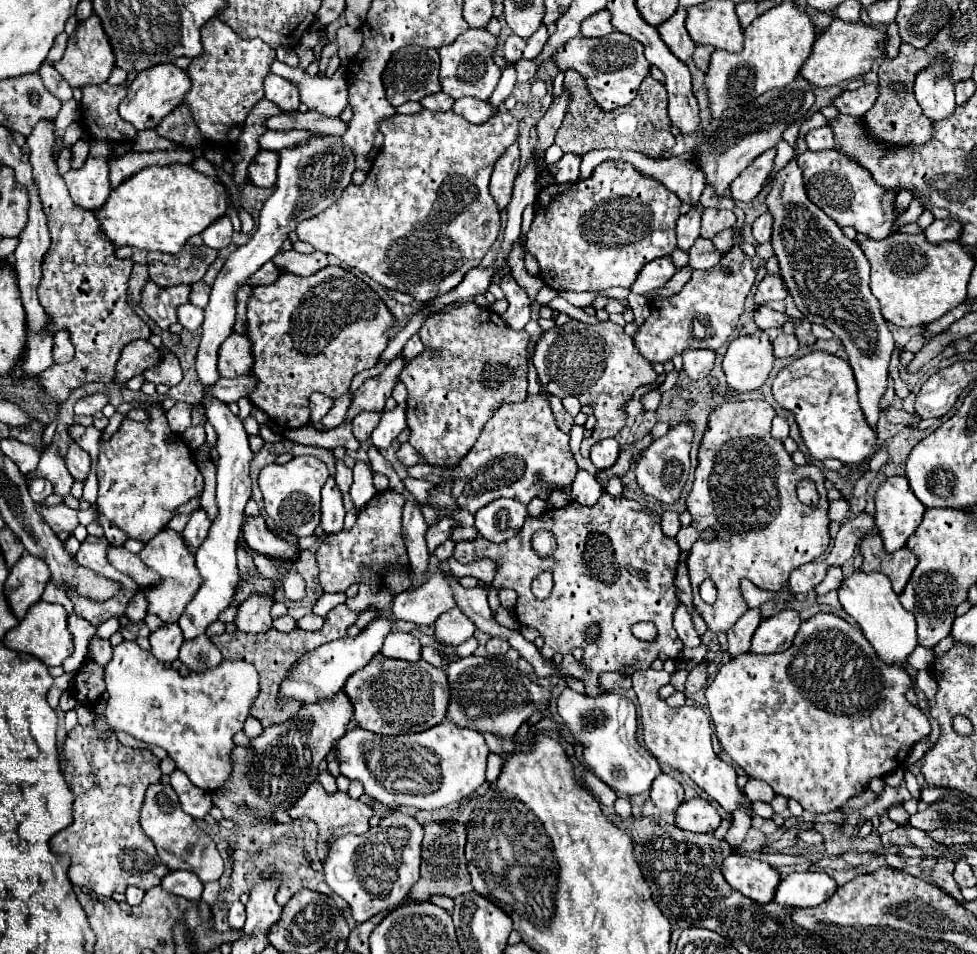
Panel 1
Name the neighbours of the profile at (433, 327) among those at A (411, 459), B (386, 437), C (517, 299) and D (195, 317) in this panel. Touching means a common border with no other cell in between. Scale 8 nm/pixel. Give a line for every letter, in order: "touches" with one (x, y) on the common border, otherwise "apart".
A: touches (415, 449)
B: touches (405, 414)
C: touches (510, 326)
D: apart

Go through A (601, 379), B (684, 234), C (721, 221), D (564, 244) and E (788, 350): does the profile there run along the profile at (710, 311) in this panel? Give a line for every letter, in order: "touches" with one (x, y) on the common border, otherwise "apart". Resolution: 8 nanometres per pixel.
A: touches (640, 352)
B: apart
C: apart
D: apart
E: apart

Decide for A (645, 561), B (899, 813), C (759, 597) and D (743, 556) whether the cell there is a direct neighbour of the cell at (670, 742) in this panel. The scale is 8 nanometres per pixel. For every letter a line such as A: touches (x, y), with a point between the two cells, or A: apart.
A: touches (639, 669)
B: apart
C: apart
D: apart

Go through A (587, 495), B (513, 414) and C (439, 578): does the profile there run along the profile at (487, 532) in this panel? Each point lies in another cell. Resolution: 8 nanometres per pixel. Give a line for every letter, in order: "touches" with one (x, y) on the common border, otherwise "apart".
A: apart
B: touches (500, 498)
C: apart

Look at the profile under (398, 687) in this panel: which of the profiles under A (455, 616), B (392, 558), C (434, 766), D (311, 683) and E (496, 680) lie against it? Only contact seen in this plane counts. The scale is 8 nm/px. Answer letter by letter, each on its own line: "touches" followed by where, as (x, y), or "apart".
A: apart
B: apart
C: touches (398, 735)
D: touches (359, 669)
E: touches (449, 692)

